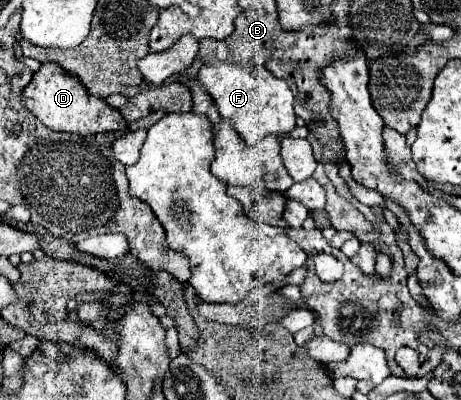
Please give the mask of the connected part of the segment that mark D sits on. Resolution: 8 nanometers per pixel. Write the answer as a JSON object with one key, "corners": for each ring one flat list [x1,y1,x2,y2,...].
{"corners":[[52,62,42,64,42,68,34,74,32,82,24,88,24,106,42,124,46,124,50,130,56,130,56,132,90,136,100,132,126,130,126,122,116,108,108,106,102,98,90,96,78,78,70,76,66,70,62,70]]}

